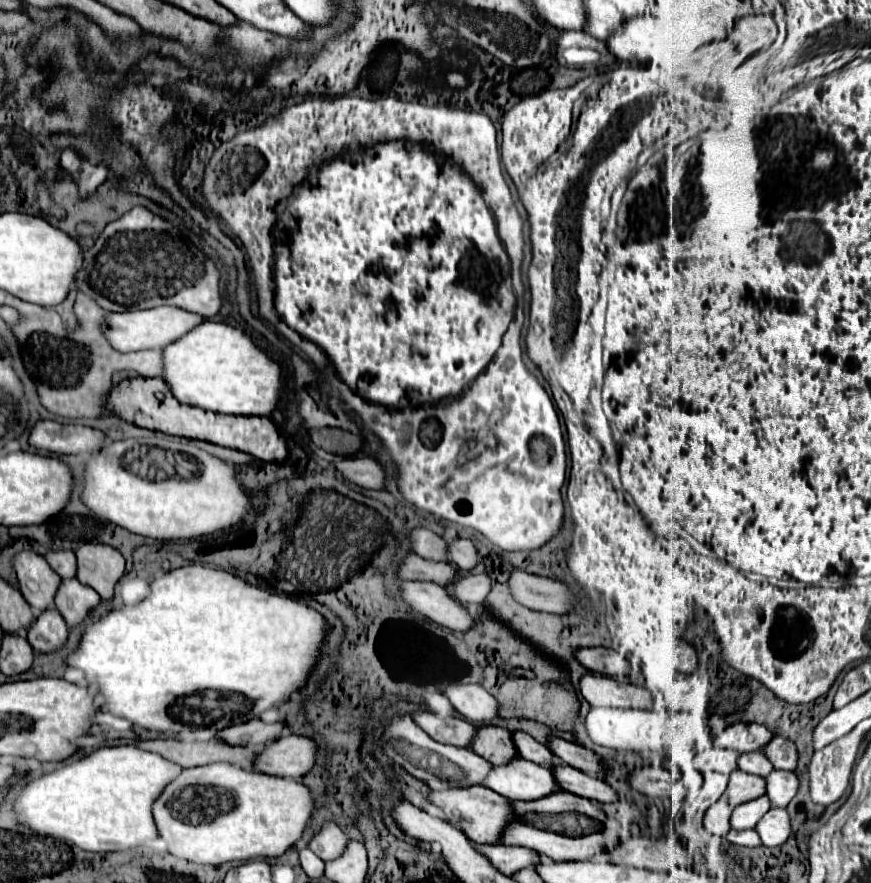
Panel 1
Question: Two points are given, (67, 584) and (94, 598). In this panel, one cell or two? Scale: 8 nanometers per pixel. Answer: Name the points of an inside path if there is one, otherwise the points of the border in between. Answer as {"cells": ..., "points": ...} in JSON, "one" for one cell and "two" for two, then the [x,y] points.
{"cells":"one","points":[[81,593]]}

